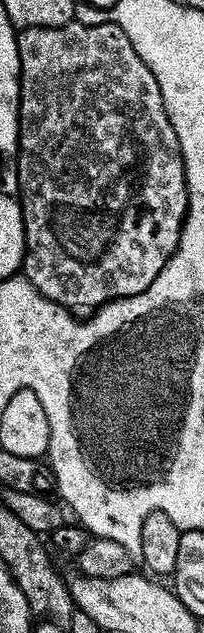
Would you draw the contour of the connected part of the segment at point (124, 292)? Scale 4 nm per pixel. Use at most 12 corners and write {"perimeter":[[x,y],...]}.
{"perimeter":[[113,22],[18,32],[21,275],[148,290],[188,206]]}

